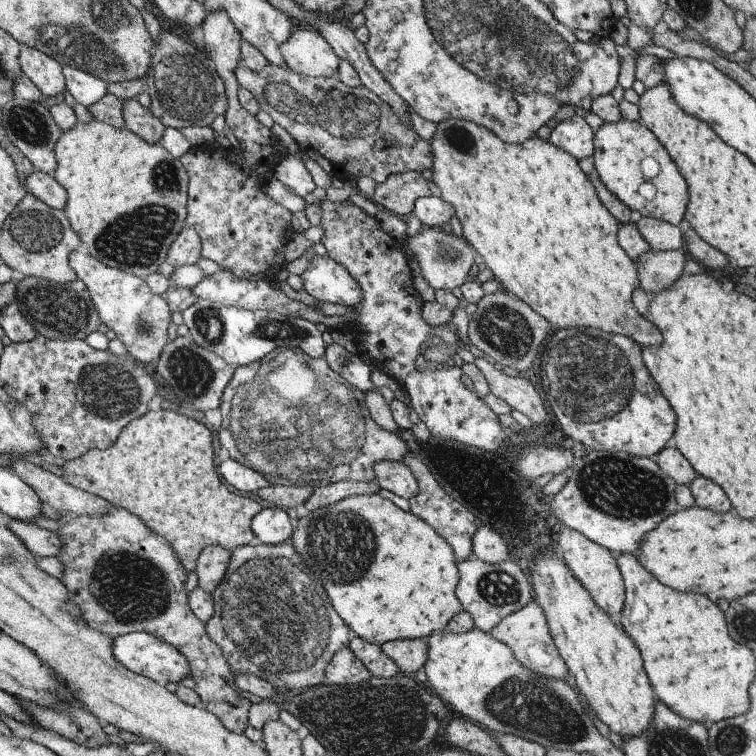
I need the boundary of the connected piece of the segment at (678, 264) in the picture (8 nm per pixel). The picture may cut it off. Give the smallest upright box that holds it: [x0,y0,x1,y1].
[635,250,686,293]

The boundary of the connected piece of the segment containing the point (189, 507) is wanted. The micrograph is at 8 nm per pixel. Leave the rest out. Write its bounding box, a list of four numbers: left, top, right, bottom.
[62,408,263,573]

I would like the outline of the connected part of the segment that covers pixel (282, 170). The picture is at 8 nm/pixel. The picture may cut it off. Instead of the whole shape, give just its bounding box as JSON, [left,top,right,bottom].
[275,151,316,197]

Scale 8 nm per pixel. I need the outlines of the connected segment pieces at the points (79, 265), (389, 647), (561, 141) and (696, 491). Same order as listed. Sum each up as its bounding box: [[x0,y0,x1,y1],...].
[[69,249,172,364],[381,638,428,675],[549,115,594,160],[689,475,733,513]]

